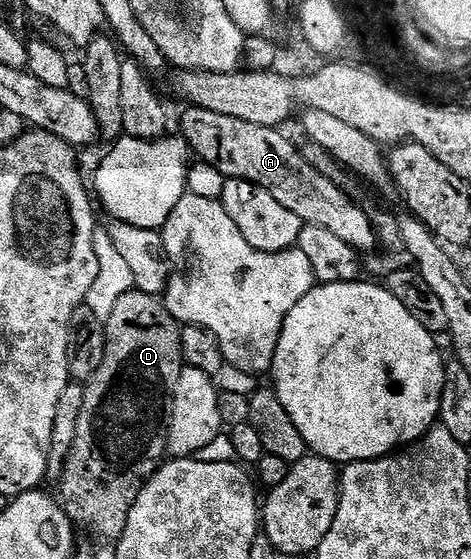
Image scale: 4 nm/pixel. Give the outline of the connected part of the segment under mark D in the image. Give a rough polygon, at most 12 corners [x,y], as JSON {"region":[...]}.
{"region":[[138,289],[105,322],[57,480],[117,541],[167,455],[181,325]]}

